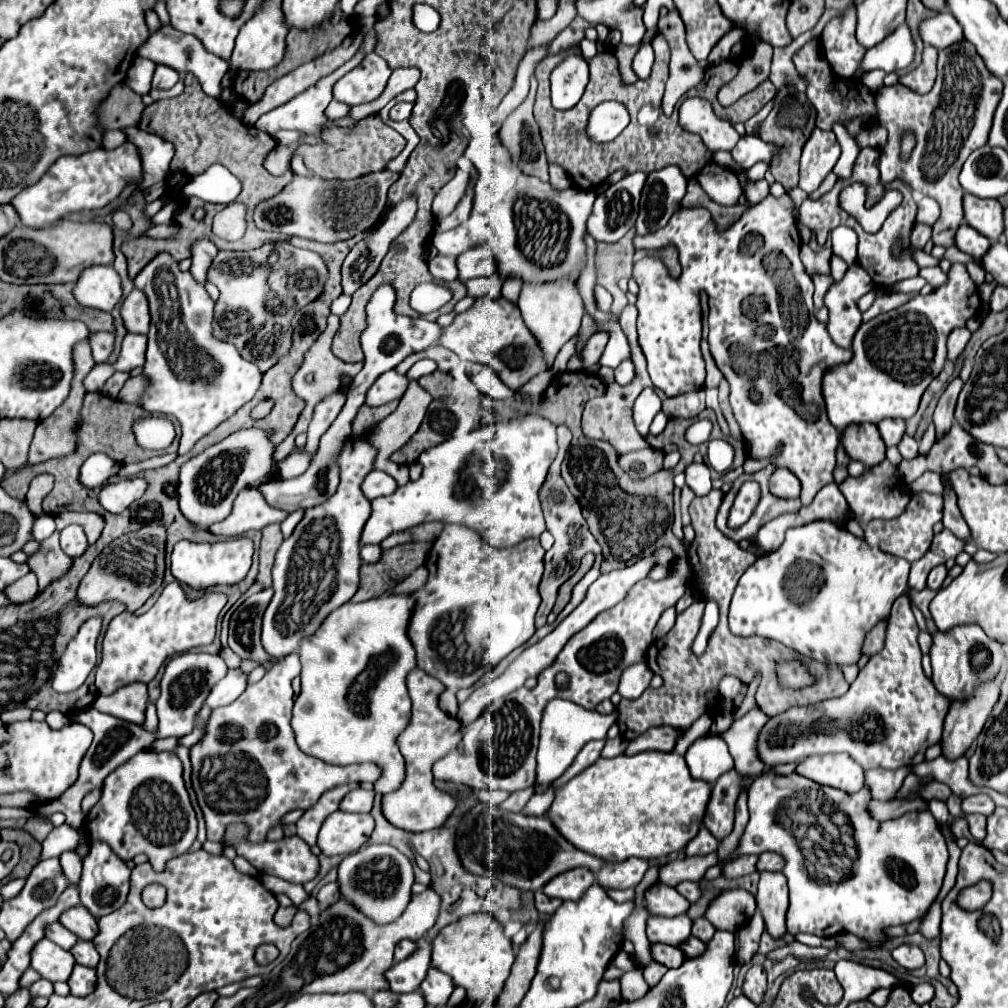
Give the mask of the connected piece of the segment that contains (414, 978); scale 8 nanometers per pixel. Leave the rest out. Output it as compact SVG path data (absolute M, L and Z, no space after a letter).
M424 943L416 953L412 953L404 961L392 965L392 969L386 973L390 991L394 991L394 993L416 991L420 987L420 983L424 981L428 967L430 967L430 945Z

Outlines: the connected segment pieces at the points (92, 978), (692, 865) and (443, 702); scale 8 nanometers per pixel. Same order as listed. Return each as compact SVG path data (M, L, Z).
M74 965L74 973L70 975L70 981L68 981L70 993L78 997L86 997L90 995L90 991L94 991L94 985L96 985L96 971L90 967Z
M718 851L706 855L706 857L684 857L684 859L676 859L676 861L668 861L662 869L660 869L660 879L662 883L674 887L680 881L700 881L706 873L708 867L716 865L720 861Z
M444 691L442 697L440 697L440 709L446 711L448 715L456 717L456 713L458 713L458 701L456 701L456 695L450 693L450 691Z

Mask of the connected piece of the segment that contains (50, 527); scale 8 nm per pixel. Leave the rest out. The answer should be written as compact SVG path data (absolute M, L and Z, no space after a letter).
M42 513L42 515L34 515L34 525L32 525L32 531L30 535L36 539L36 541L44 541L52 535L52 531L56 529L54 525L54 515L48 515L48 513Z

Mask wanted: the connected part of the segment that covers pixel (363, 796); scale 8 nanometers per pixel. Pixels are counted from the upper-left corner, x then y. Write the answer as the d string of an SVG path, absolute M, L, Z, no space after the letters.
M354 789L342 799L340 809L350 811L350 813L370 813L372 805L374 805L374 791Z

